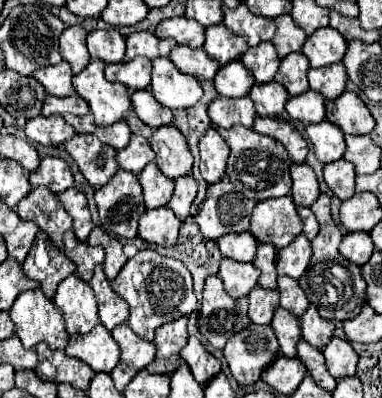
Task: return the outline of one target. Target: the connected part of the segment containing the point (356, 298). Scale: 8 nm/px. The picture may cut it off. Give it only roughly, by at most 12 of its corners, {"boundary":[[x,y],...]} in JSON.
{"boundary":[[329,196],[311,206],[321,226],[299,278],[325,320],[355,318],[365,304],[361,268],[339,254]]}

